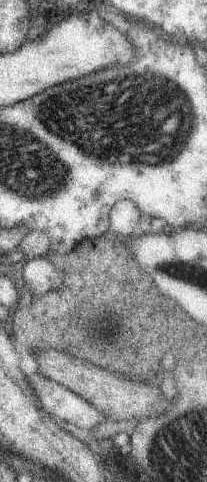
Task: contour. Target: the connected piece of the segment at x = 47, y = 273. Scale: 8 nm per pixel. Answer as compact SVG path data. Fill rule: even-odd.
M49 256L26 260L20 266L23 268L21 280L25 281L33 296L50 292L63 284L63 276Z

